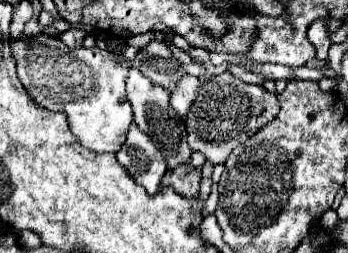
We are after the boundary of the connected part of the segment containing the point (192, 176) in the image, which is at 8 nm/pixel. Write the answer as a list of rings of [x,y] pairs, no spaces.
[[[189,166],[189,168],[179,168],[177,172],[165,174],[163,180],[161,180],[161,186],[173,188],[179,196],[197,198],[199,182],[201,182],[201,172],[193,166]]]

